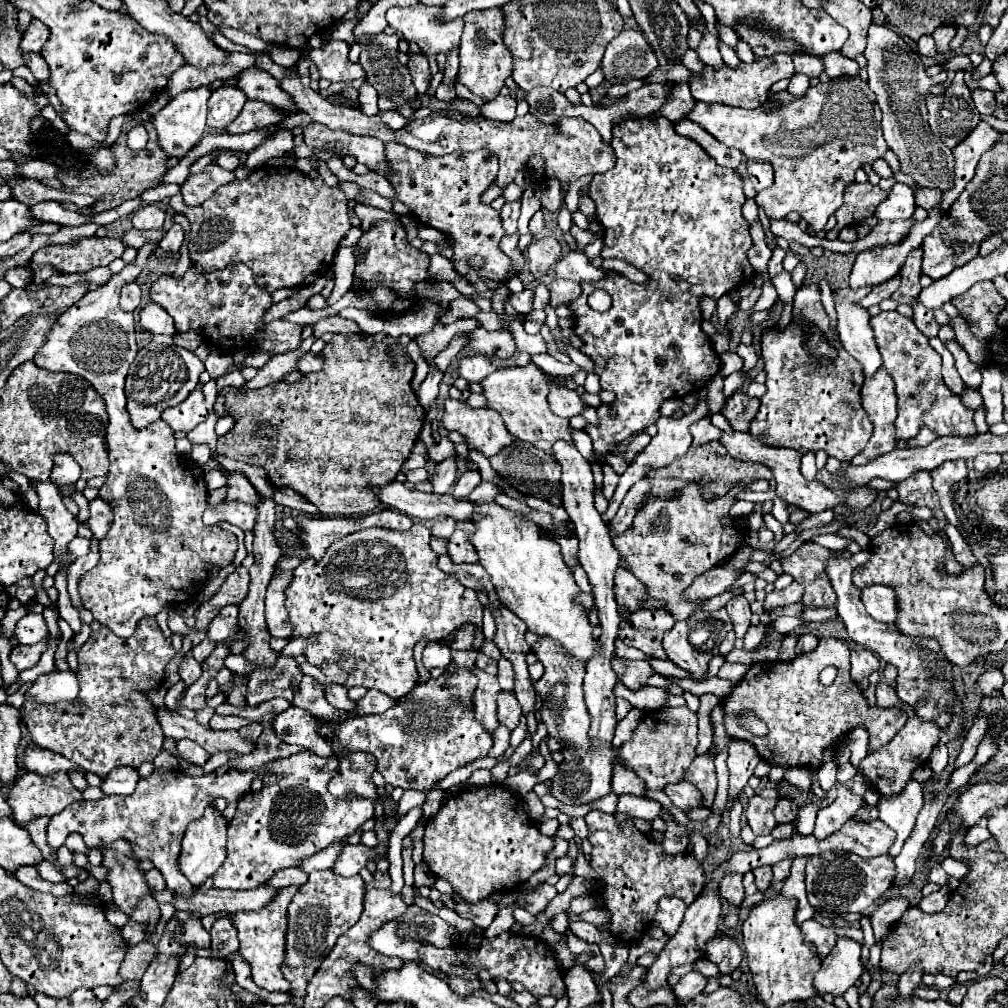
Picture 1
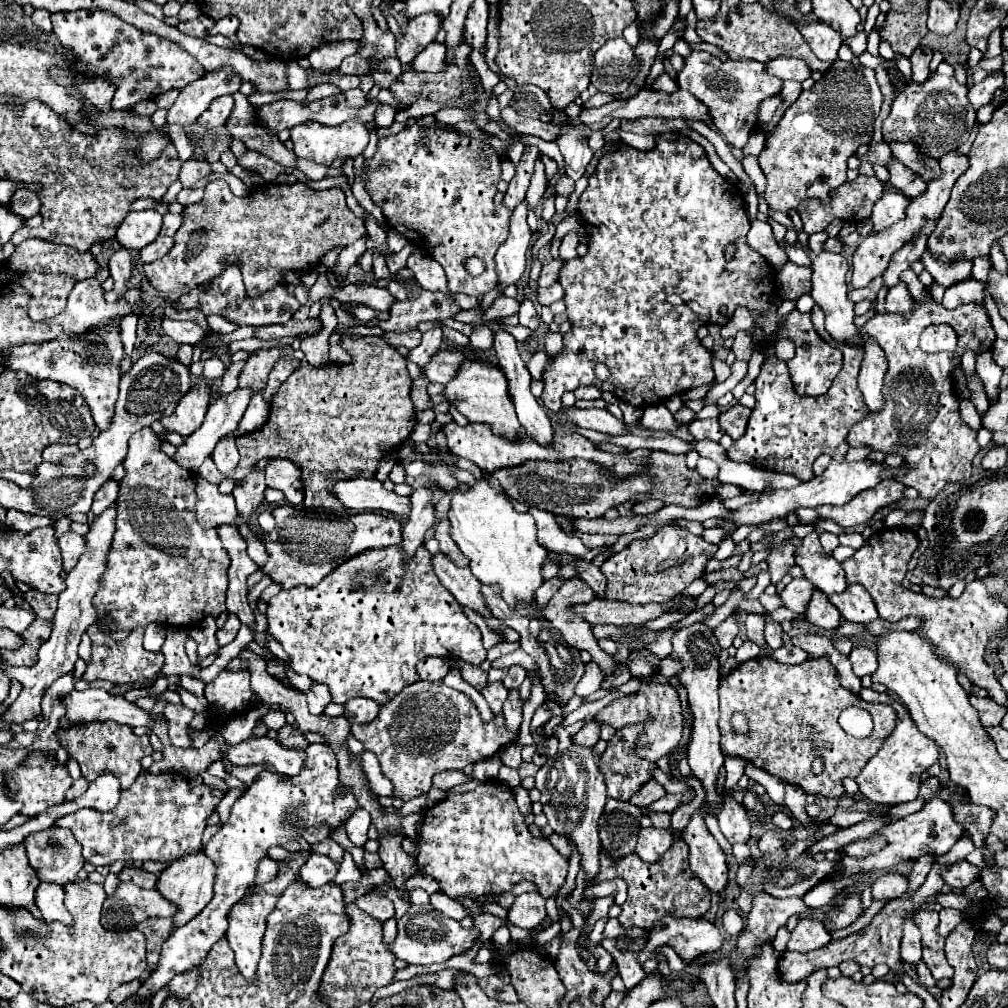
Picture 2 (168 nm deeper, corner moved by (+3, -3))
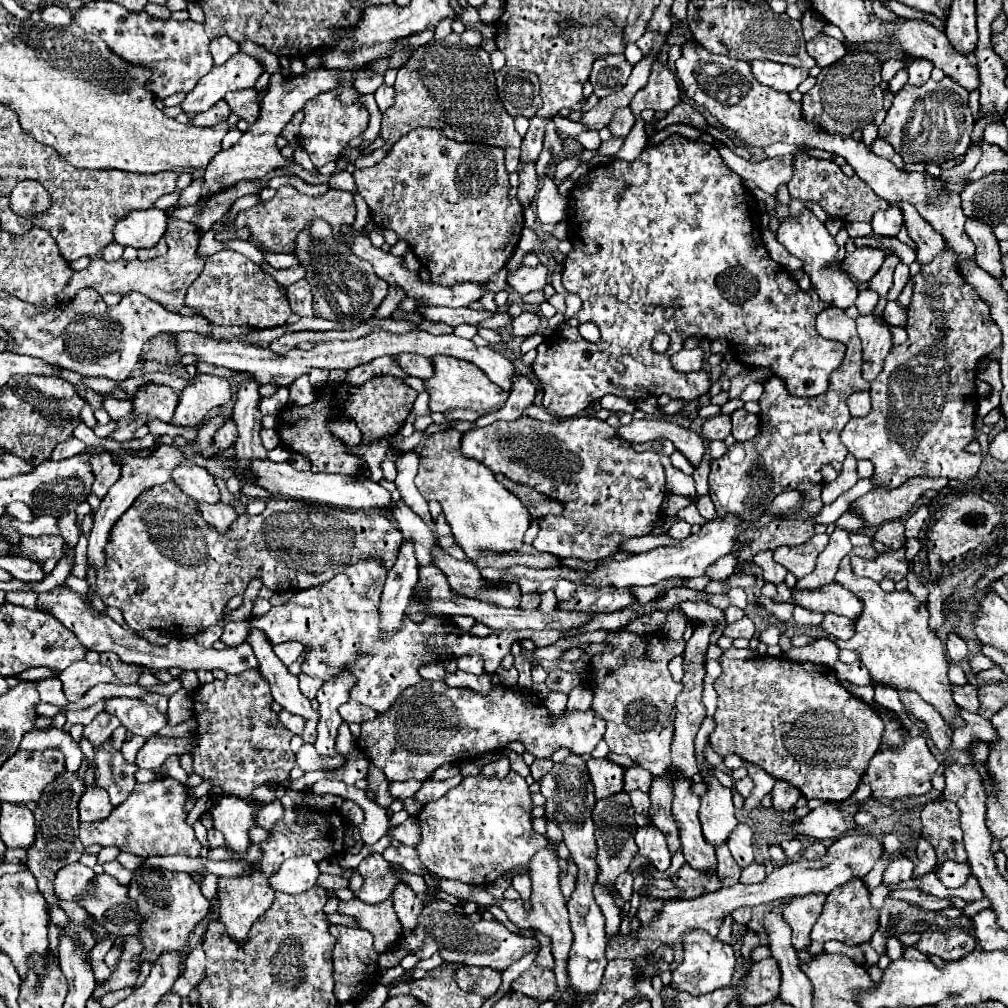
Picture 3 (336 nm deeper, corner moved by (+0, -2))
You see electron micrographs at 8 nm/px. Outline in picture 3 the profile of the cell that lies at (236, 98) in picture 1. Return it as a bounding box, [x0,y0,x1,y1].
[192,100,230,126]

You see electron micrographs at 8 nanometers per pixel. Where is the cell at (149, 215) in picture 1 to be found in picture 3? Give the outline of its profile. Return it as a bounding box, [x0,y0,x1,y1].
[114,208,166,248]

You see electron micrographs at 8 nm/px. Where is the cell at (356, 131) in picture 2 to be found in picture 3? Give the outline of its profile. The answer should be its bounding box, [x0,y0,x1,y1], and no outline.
[298,72,368,168]

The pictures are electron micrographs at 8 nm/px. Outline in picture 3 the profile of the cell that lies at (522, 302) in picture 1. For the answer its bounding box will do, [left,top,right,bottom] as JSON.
[418,306,496,326]

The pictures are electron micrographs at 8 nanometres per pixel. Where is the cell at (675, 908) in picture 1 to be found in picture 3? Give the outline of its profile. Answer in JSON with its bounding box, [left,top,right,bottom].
[672,930,736,996]

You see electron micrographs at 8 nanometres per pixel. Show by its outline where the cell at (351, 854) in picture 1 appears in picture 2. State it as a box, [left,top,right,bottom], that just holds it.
[297,853,339,889]

